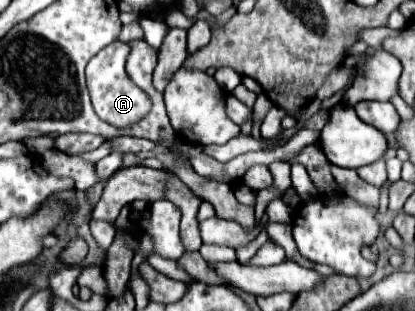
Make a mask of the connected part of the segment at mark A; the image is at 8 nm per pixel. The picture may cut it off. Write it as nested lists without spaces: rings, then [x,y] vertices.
[[[122,42],[110,44],[104,50],[100,50],[86,66],[86,82],[88,82],[88,90],[90,90],[90,98],[92,98],[92,106],[96,110],[96,114],[116,126],[116,128],[126,128],[126,126],[134,126],[136,122],[140,122],[148,112],[150,112],[150,98],[146,92],[142,92],[129,78],[124,70],[126,64],[126,56],[128,56],[128,46]]]

